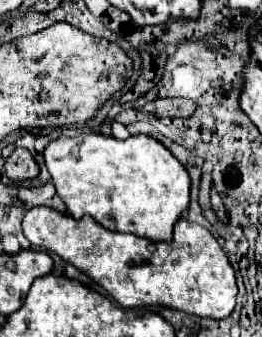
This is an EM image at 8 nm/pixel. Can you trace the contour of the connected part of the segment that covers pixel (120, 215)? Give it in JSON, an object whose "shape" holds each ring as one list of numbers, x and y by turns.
{"shape":[[96,132,60,136,52,140,44,150,44,162,52,176,58,196,64,200,68,214,74,220,82,216,92,216,100,226,112,232,128,232,152,242,170,242,172,230,190,204,190,174,172,156,172,152,162,146,156,138,138,134,128,140,116,140,112,136,102,136]]}

